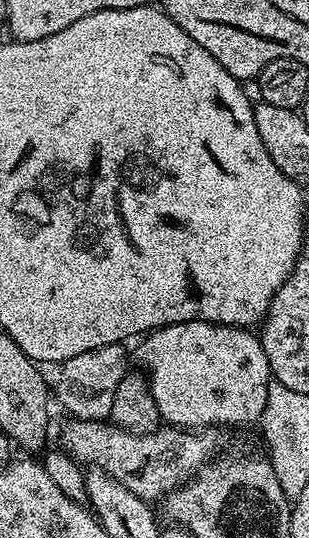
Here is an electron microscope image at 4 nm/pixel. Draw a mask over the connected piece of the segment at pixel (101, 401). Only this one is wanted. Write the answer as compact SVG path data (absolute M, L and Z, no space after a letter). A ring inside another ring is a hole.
M120 342L107 344L103 348L91 348L91 352L82 352L79 356L71 356L71 360L60 363L61 375L55 382L55 402L62 406L74 419L83 418L92 422L108 419L111 412L111 400L115 400L115 388L119 388L119 380L130 369L129 358L125 355L126 347Z

